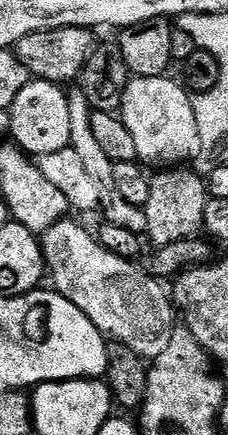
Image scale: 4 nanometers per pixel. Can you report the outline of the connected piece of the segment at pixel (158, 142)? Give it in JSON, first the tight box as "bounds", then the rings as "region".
{"bounds":[120,75,202,167],"region":[[[170,75],[131,79],[126,84],[120,116],[132,134],[132,139],[136,142],[139,162],[145,163],[147,166],[158,165],[154,167],[178,167],[186,163],[189,157],[199,156],[202,144],[200,143],[200,131],[196,127],[194,102],[187,86],[182,83],[177,85]]]}

